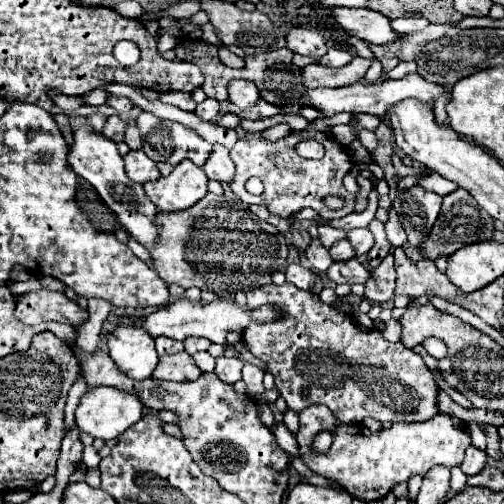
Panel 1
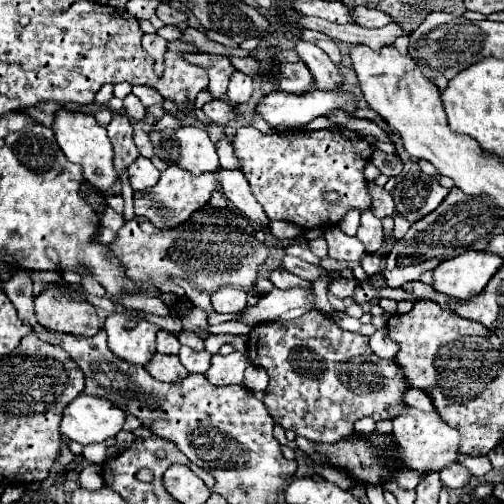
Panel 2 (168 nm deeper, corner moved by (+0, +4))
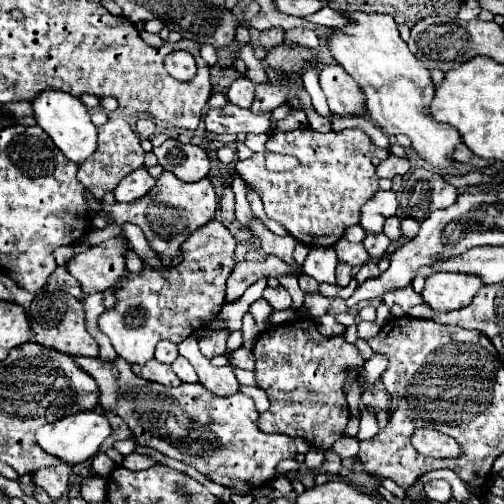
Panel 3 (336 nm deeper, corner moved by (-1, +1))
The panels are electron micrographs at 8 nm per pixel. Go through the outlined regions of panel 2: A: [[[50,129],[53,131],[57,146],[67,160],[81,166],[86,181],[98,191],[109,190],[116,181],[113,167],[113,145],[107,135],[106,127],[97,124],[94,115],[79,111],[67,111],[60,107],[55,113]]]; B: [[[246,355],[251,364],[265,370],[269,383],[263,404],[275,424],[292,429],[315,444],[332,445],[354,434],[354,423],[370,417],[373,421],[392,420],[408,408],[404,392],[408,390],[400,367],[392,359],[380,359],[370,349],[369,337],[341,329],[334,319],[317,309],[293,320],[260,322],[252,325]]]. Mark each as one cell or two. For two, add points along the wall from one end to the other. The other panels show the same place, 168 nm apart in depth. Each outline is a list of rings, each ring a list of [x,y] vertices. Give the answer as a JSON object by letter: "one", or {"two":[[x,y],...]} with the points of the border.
{"A":"one","B":"one"}

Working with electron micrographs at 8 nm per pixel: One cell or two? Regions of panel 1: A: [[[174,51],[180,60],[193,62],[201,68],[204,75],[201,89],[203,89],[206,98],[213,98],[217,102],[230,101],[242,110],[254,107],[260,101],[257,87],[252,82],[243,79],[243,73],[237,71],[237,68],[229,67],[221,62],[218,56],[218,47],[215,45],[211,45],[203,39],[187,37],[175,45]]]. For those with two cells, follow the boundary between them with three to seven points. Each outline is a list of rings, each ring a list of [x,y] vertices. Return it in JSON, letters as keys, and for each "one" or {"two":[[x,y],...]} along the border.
{"A":{"two":[[242,79],[234,79],[226,87],[228,100]]}}

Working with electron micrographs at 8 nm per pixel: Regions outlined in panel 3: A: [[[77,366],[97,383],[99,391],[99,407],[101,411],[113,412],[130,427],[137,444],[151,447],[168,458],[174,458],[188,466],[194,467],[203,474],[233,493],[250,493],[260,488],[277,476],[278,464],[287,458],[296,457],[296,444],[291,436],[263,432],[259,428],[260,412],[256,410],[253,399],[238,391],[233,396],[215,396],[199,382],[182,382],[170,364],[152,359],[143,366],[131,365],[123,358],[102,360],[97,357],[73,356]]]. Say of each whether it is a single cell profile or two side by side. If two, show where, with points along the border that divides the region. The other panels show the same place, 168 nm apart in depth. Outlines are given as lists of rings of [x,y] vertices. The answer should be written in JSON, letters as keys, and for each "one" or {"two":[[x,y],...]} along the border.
{"A":{"two":[[132,365],[131,369],[147,380],[169,386],[177,386],[182,382]]}}

